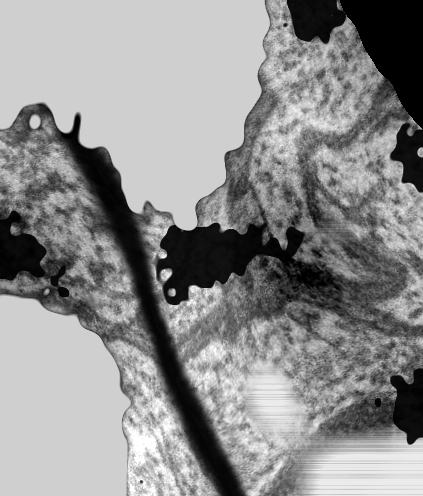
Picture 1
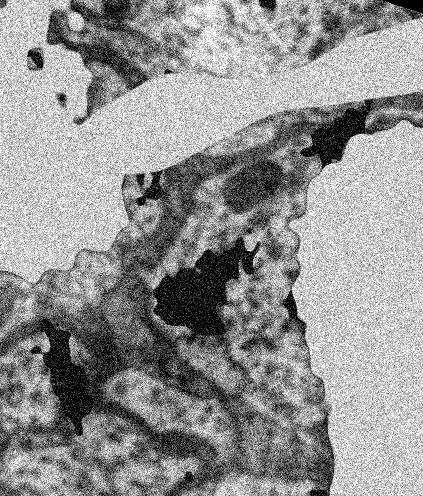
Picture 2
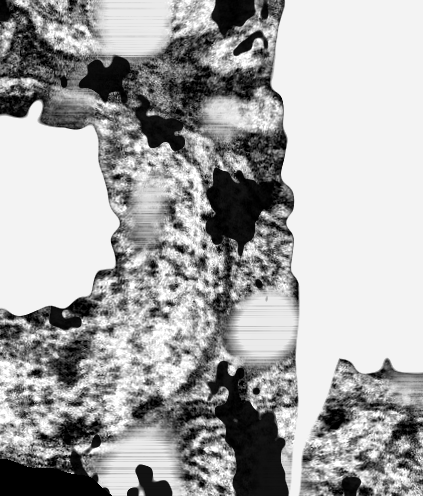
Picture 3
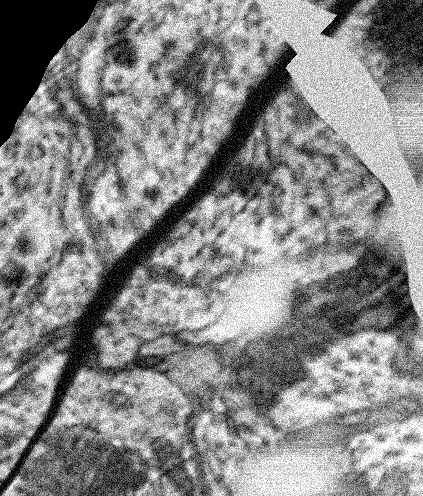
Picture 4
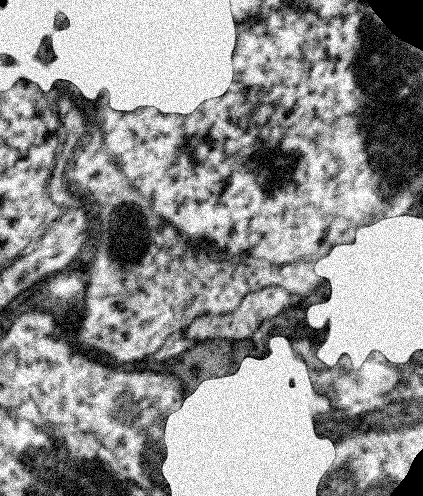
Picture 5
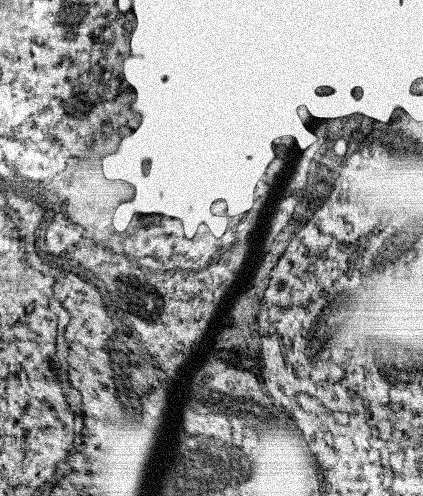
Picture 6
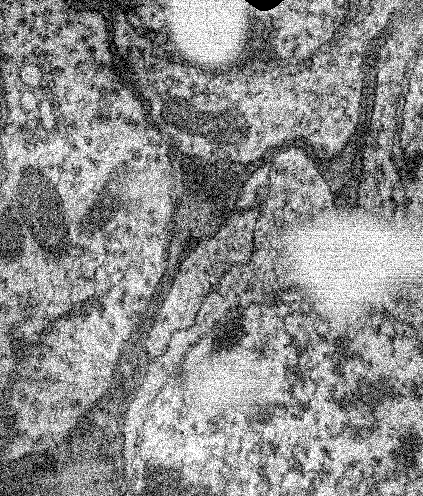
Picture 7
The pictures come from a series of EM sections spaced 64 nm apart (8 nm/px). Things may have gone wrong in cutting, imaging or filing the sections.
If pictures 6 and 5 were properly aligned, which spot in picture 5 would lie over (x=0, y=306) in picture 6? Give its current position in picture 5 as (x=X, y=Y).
(x=0, y=209)

